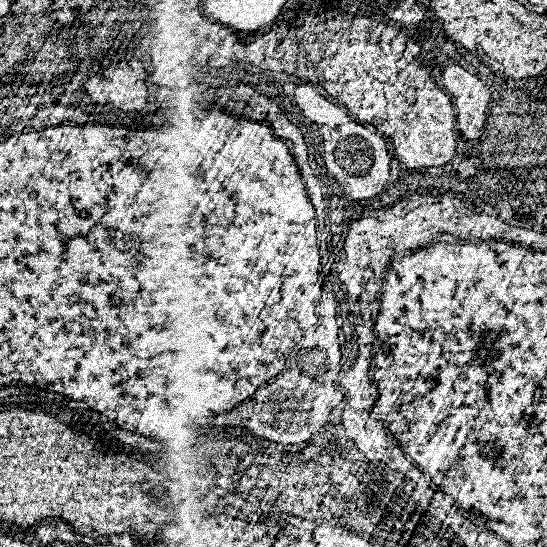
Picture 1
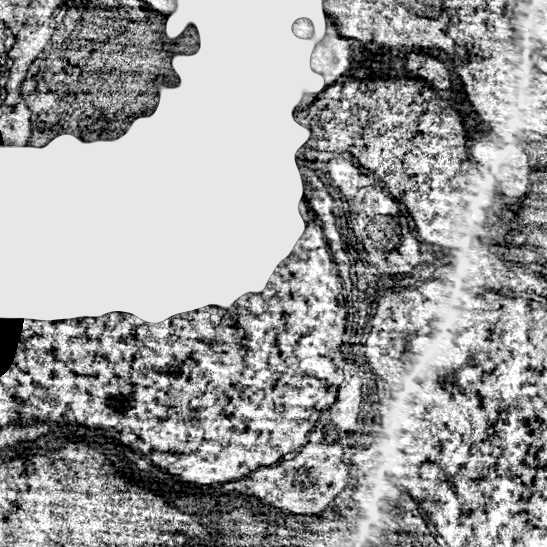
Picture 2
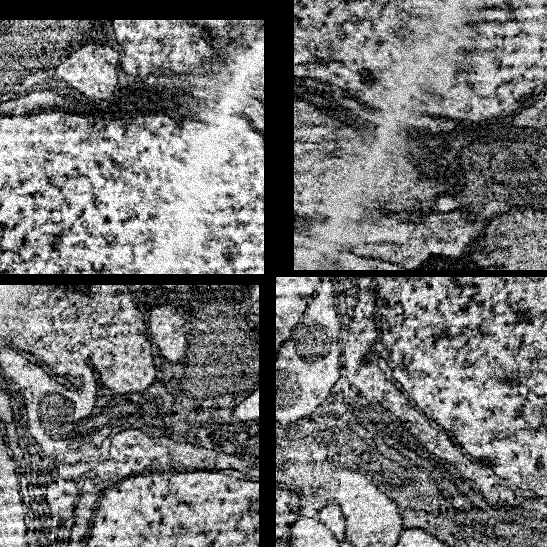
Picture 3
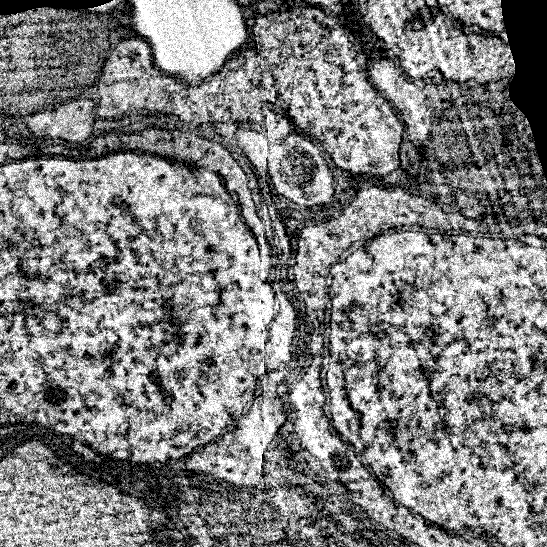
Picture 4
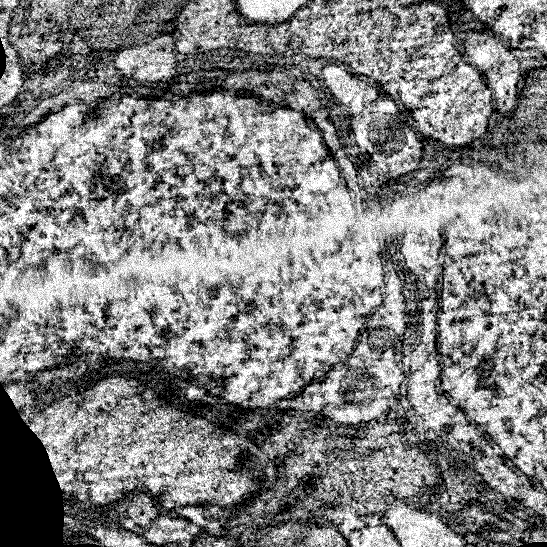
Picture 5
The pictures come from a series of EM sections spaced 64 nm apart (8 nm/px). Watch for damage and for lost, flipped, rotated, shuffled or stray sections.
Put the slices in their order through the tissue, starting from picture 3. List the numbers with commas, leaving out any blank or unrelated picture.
3, 1, 5, 2, 4

